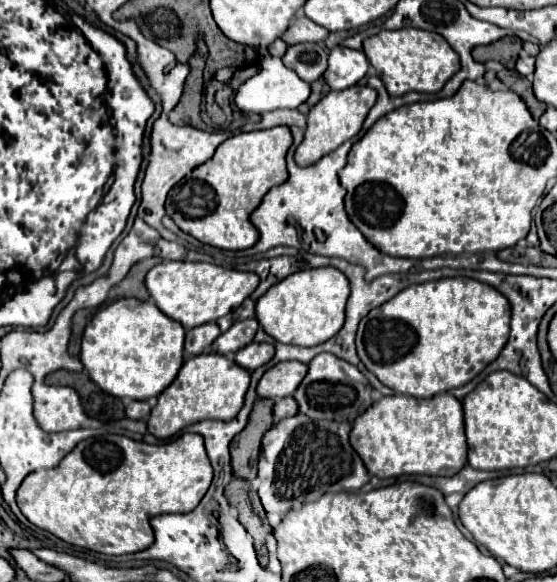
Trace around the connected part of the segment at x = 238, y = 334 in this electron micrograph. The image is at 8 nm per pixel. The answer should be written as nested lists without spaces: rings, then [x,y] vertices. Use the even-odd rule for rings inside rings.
[[[245,319],[245,321],[237,321],[227,333],[221,333],[215,343],[213,343],[213,351],[221,353],[221,355],[229,355],[229,353],[237,353],[239,349],[243,349],[245,345],[249,345],[255,337],[259,323],[257,319]]]

